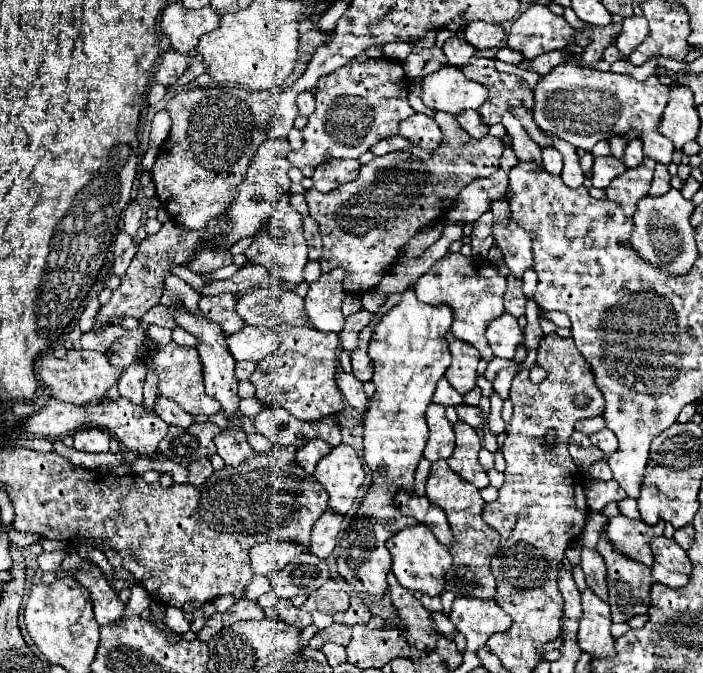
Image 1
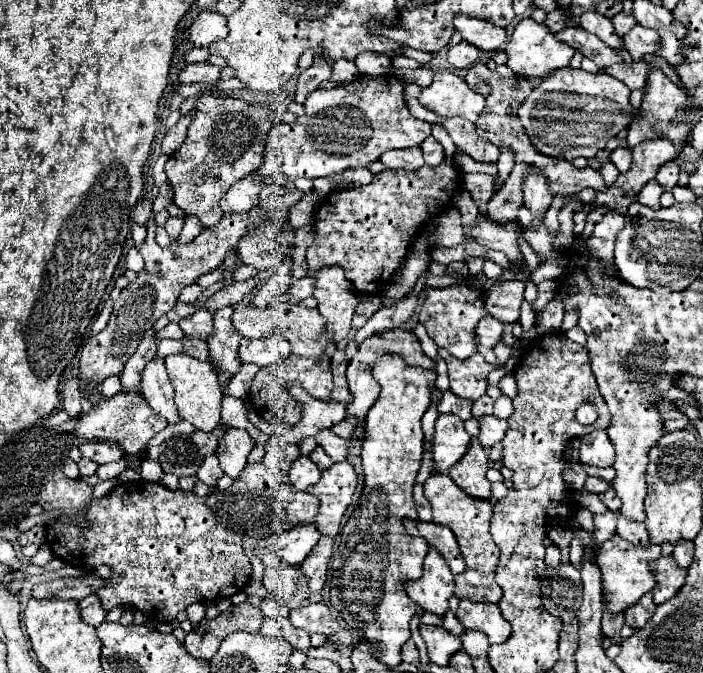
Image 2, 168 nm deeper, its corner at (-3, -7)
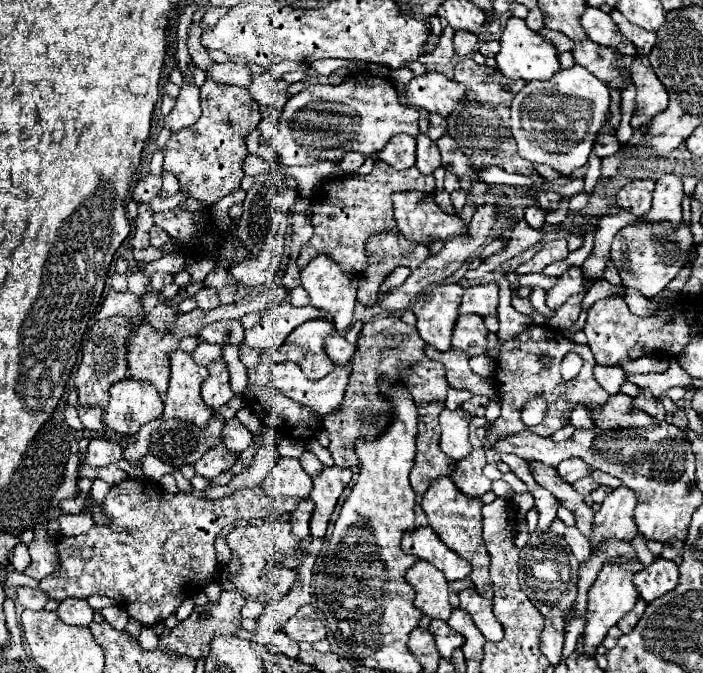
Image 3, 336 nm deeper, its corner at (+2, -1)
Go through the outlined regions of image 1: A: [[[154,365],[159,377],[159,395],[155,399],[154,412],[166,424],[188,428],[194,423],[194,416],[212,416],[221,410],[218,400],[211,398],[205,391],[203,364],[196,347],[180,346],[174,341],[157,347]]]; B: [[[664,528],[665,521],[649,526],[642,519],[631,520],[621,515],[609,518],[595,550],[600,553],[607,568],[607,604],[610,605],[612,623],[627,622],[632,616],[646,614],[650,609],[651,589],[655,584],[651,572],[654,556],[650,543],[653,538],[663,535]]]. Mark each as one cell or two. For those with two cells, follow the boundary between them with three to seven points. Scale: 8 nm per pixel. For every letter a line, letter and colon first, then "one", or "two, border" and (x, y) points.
A: two, border (159, 395), (170, 397), (193, 416)
B: two, border (605, 530), (606, 538), (620, 554), (650, 567)

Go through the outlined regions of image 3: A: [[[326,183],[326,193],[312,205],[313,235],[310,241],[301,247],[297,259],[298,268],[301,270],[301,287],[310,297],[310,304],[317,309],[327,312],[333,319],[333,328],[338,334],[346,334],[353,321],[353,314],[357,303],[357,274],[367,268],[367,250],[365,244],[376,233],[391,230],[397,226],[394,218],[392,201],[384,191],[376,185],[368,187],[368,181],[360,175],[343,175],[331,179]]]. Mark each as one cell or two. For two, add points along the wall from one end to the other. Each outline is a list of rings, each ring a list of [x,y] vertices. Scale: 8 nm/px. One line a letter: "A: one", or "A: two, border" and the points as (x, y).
A: two, border (300, 269), (319, 254), (327, 254), (345, 271), (356, 274)

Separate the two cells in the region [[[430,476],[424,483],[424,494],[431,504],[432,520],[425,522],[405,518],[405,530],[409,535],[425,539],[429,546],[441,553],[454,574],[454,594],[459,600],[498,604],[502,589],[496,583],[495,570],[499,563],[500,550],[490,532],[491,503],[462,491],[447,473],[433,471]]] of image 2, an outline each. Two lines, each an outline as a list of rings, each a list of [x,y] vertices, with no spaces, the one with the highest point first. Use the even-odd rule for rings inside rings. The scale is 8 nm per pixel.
[[[433,471],[424,483],[425,498],[429,500],[434,523],[446,525],[456,537],[466,569],[454,574],[454,594],[459,600],[470,599],[477,603],[498,604],[502,589],[496,583],[495,570],[499,563],[500,550],[490,532],[492,505],[489,500],[473,497],[462,491],[447,473]]]
[[[409,518],[404,519],[403,526],[409,535],[425,539],[429,546],[439,551],[453,574],[465,571],[466,563],[461,556],[456,537],[449,527],[434,523],[433,520],[425,522]]]

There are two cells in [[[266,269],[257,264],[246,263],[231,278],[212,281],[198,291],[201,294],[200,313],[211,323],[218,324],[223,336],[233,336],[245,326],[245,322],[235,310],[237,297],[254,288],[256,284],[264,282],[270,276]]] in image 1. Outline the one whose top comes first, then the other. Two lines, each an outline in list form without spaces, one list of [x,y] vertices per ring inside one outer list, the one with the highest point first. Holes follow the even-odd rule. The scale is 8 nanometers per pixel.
[[[246,263],[241,266],[238,272],[236,272],[231,278],[215,282],[212,281],[210,284],[207,284],[203,290],[199,290],[198,292],[203,296],[209,297],[225,293],[230,293],[230,295],[239,297],[242,292],[254,288],[256,284],[264,282],[264,280],[270,276],[270,272],[266,272],[266,269],[267,268],[257,264]]]
[[[230,293],[212,297],[201,295],[199,309],[207,320],[218,324],[223,336],[230,337],[245,326],[245,322],[236,313],[236,302],[237,297]]]

